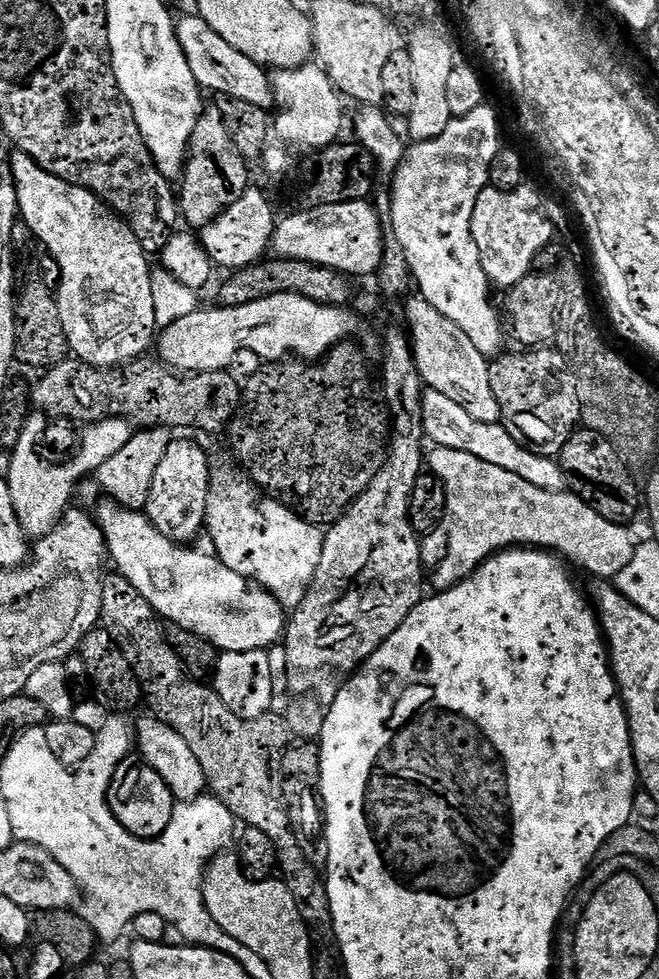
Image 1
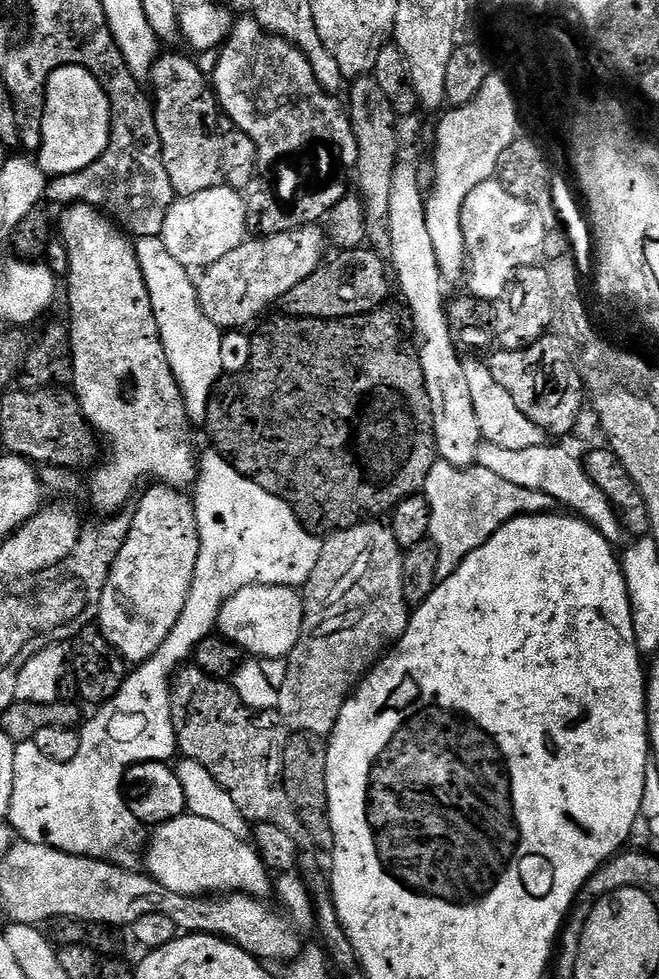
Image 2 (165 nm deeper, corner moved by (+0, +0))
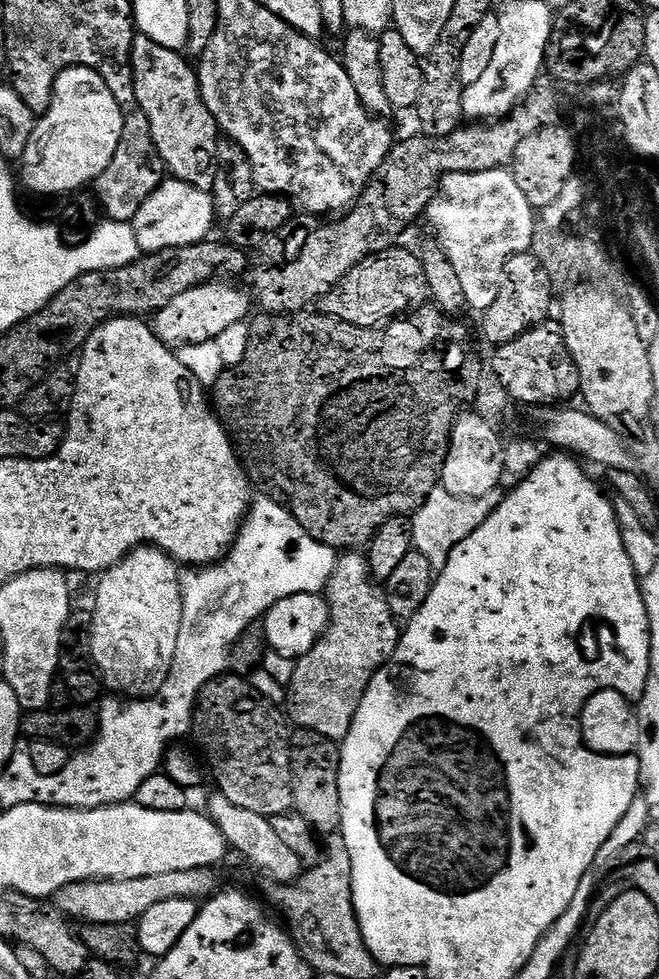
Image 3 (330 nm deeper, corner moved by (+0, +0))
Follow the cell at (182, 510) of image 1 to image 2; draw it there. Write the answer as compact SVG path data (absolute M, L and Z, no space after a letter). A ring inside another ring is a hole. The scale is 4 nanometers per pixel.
M171 486L156 487L160 488L150 489L141 498L140 512L131 513L126 542L112 563L100 599L100 632L132 666L150 659L174 630L190 594L200 549L191 499Z

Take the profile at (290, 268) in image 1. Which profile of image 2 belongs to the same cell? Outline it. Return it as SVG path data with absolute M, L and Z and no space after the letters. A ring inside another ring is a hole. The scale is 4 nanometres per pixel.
M368 246L340 250L335 253L337 256L325 259L320 267L310 274L310 278L302 278L298 286L292 290L286 290L282 299L282 312L285 316L294 318L314 318L315 320L341 320L347 316L361 316L367 312L381 307L388 296L388 280L390 284L390 268L385 257L381 253Z

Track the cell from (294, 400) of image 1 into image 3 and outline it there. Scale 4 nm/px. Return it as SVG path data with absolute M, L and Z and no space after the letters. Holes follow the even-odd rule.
M305 310L260 314L256 321L253 319L248 324L250 346L246 346L246 358L242 358L238 366L225 368L218 382L211 385L210 403L232 439L232 447L244 465L251 487L255 491L257 488L261 497L282 505L296 519L298 526L302 526L302 530L306 530L306 534L310 534L310 538L319 544L337 550L360 550L390 518L408 518L415 514L440 484L440 471L446 462L448 439L452 436L457 415L452 412L452 404L448 404L449 392L444 392L444 380L440 380L440 364L436 364L436 356L432 356L432 332L436 332L436 324L417 323L413 318L397 318L378 328L359 328L335 320L333 316L311 316L310 313Z

